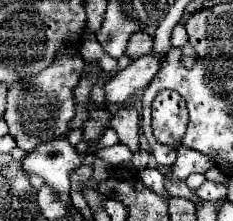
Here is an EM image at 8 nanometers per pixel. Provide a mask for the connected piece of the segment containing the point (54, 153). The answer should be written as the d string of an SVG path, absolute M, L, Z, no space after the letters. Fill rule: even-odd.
M68 137L50 141L34 149L24 161L26 175L40 175L46 185L52 185L58 197L70 199L70 173L84 163L94 163L96 155L80 155L68 143Z

